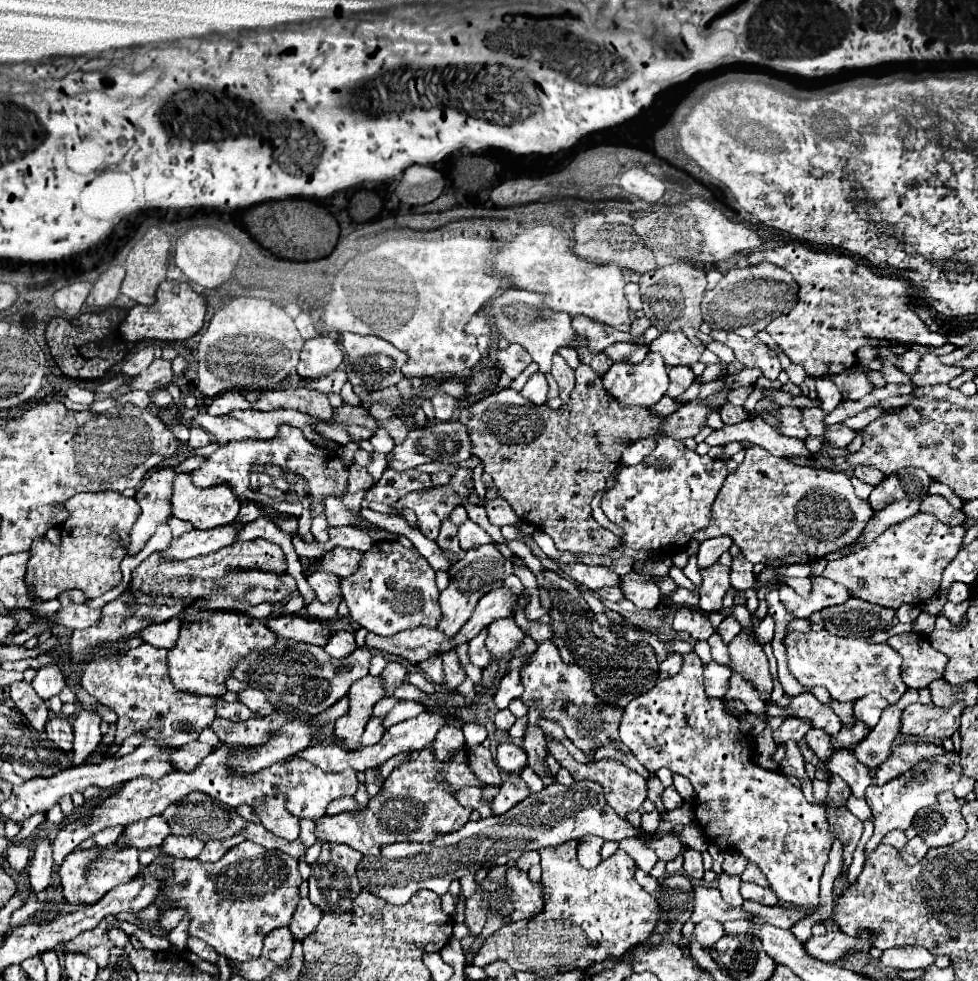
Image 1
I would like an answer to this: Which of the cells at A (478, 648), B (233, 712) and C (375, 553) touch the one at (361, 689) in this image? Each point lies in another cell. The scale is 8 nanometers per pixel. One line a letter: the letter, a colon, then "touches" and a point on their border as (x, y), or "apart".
A: apart
B: apart
C: apart

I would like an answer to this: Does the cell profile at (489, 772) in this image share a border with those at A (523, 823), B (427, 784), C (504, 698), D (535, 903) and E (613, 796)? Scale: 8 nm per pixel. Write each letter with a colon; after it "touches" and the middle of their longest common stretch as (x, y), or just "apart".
A: apart
B: touches (472, 770)
C: apart
D: apart
E: apart

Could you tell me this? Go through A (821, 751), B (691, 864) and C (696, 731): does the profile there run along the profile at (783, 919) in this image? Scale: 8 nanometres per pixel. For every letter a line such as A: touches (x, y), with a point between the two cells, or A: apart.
A: apart
B: apart
C: touches (798, 908)

